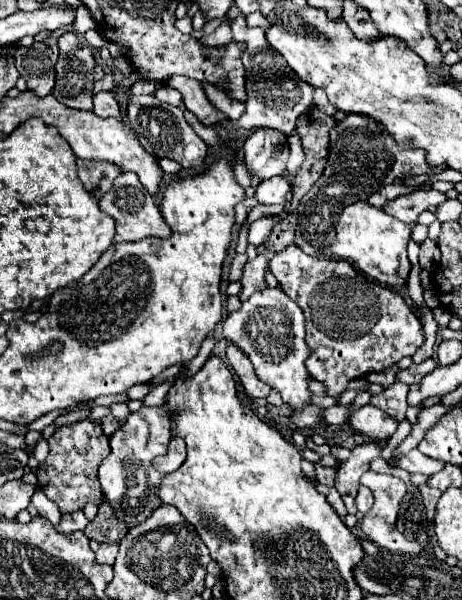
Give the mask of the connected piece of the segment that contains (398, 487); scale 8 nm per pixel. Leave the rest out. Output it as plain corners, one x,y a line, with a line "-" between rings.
367,472
363,474
361,478
361,484
367,486
373,496
375,496
375,504
373,508
361,518
361,530
365,532
365,536
379,544
383,550
389,550
389,552
399,552
399,554
419,554
421,550
423,551
424,547
421,546
418,542
409,541
395,528
395,522
397,522
397,512
399,512
399,504
405,496
405,484
403,480
391,476
391,474
377,474
377,472

